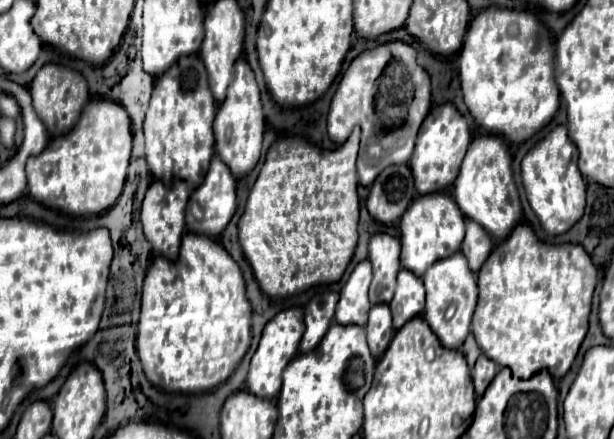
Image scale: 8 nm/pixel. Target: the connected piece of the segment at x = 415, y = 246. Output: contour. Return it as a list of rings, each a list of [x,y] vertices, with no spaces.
[[[436,192],[418,196],[400,220],[400,244],[402,244],[400,266],[422,278],[424,272],[436,260],[442,260],[444,256],[452,256],[452,252],[458,252],[464,240],[462,220],[464,216],[460,216],[460,208],[456,208],[456,202],[448,194]]]

